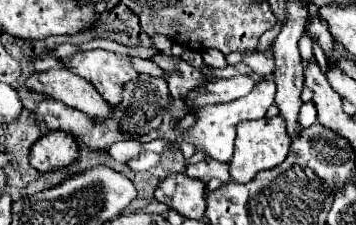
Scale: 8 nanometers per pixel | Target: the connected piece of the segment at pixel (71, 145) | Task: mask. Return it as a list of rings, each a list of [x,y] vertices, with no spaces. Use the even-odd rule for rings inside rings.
[[[51,131],[31,147],[31,165],[45,173],[57,167],[67,167],[77,159],[77,141],[65,131]]]

